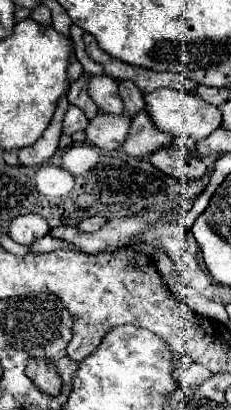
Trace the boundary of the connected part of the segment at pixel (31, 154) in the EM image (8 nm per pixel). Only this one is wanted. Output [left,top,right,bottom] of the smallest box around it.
[17,94,70,166]

